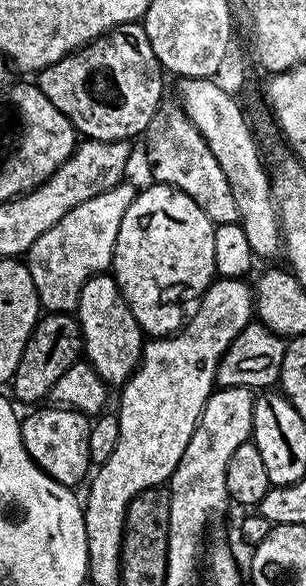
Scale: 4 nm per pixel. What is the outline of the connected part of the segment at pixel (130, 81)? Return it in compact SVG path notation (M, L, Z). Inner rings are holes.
M135 22L123 23L107 35L99 35L80 50L62 57L62 61L42 69L38 73L38 86L46 97L50 97L50 105L62 112L84 139L119 143L132 141L135 135L143 136L147 132L154 113L165 98L164 79L165 72L154 57L154 49L150 49L150 37L146 37L143 26Z

